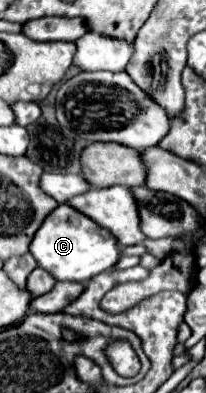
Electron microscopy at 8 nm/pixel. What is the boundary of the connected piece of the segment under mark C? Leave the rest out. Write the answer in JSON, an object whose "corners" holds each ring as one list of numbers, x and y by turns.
{"corners":[[57,206,45,220,43,226,35,232,29,252,35,258,37,266,47,270,59,282,87,282,95,274,101,274,119,260,119,246,115,238,91,222,87,216,77,214,69,206]]}

